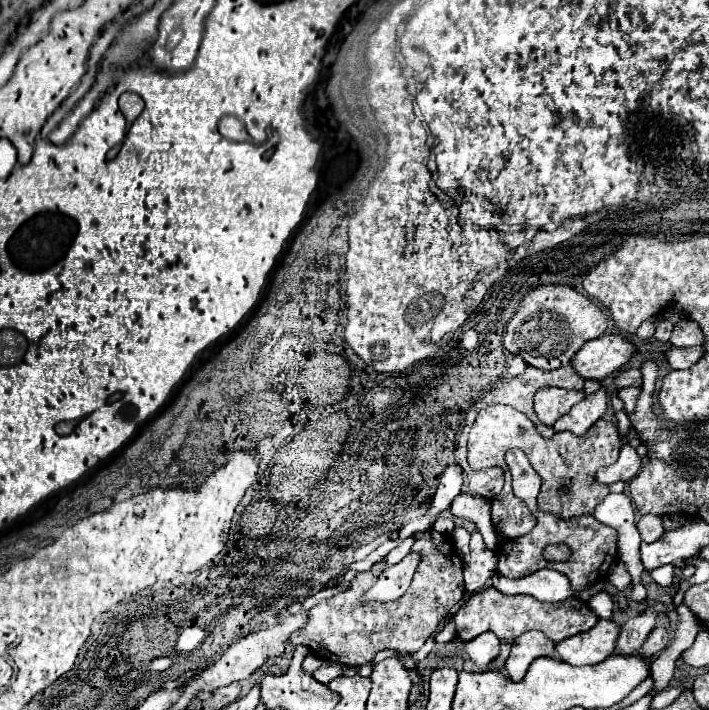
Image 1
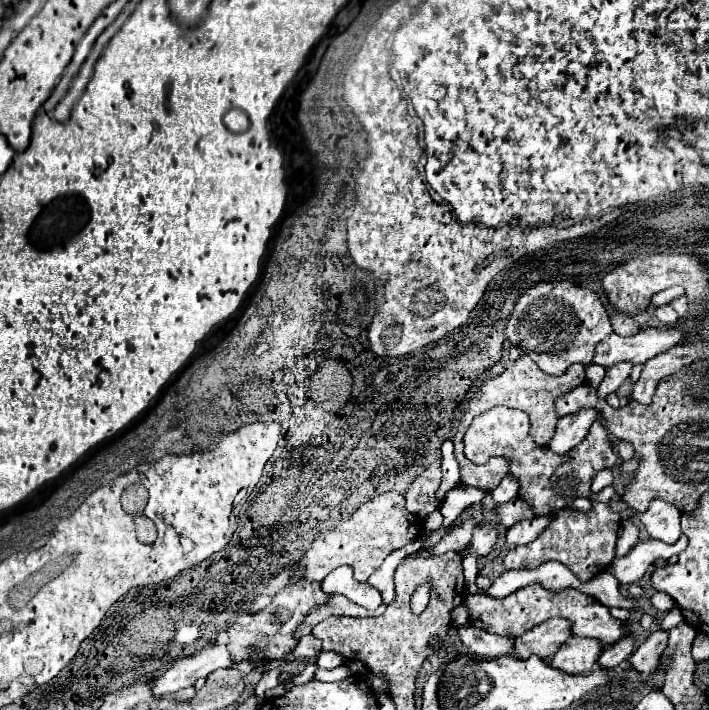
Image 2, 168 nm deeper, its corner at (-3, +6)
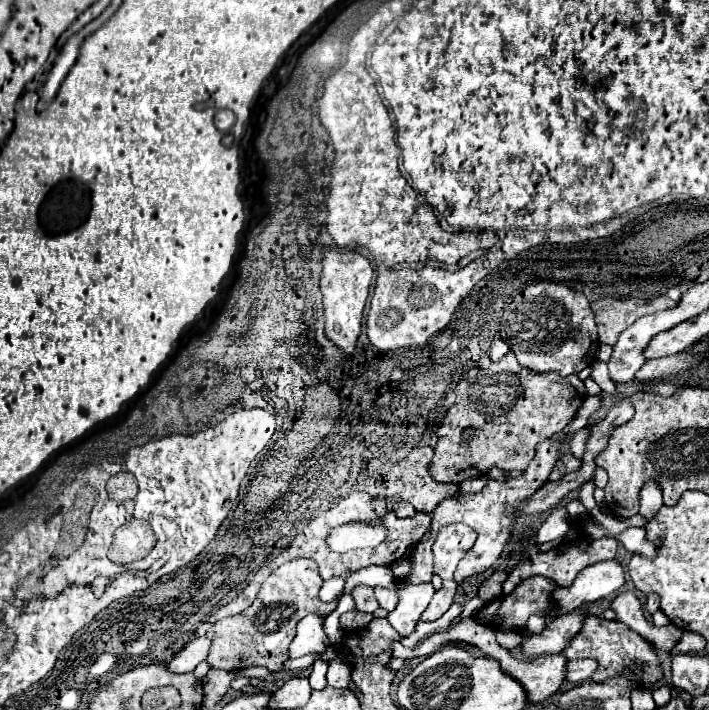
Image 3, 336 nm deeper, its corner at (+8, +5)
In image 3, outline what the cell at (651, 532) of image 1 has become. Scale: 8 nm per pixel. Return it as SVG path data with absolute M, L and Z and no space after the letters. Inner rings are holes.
M646 483L644 489L640 491L640 515L646 519L646 521L652 521L660 507L662 507L662 491L656 483Z

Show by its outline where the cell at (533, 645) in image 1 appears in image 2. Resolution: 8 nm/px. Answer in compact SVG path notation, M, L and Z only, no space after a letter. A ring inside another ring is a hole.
M551 618L543 624L535 626L533 630L515 638L515 654L521 660L527 660L531 654L539 656L541 660L549 660L555 650L571 636L571 622L565 618Z

